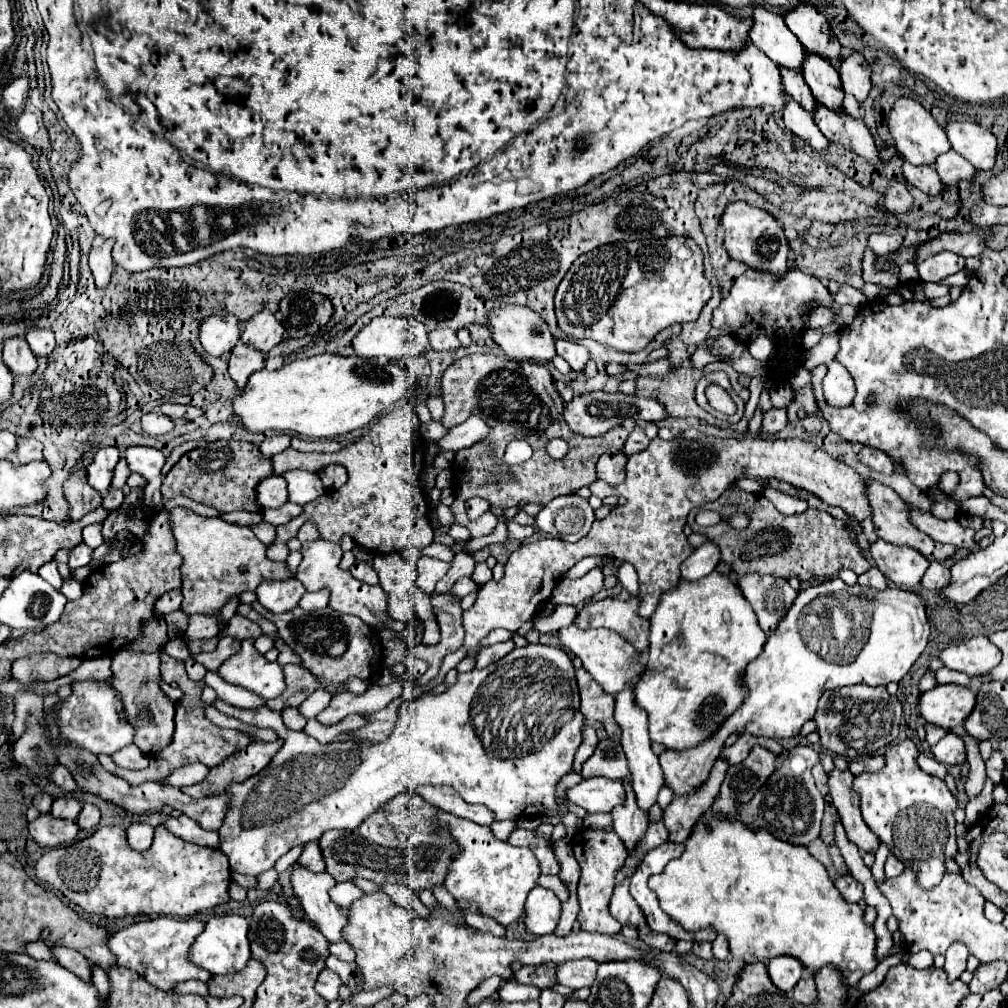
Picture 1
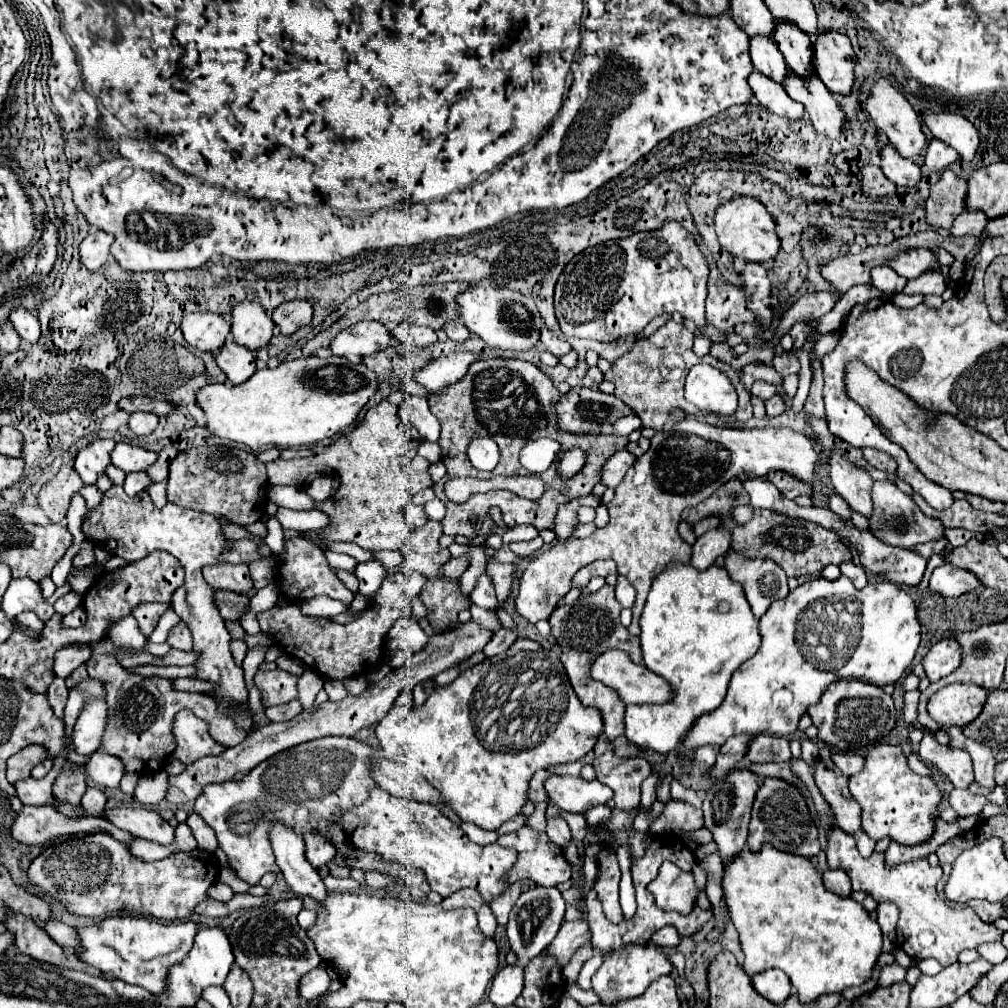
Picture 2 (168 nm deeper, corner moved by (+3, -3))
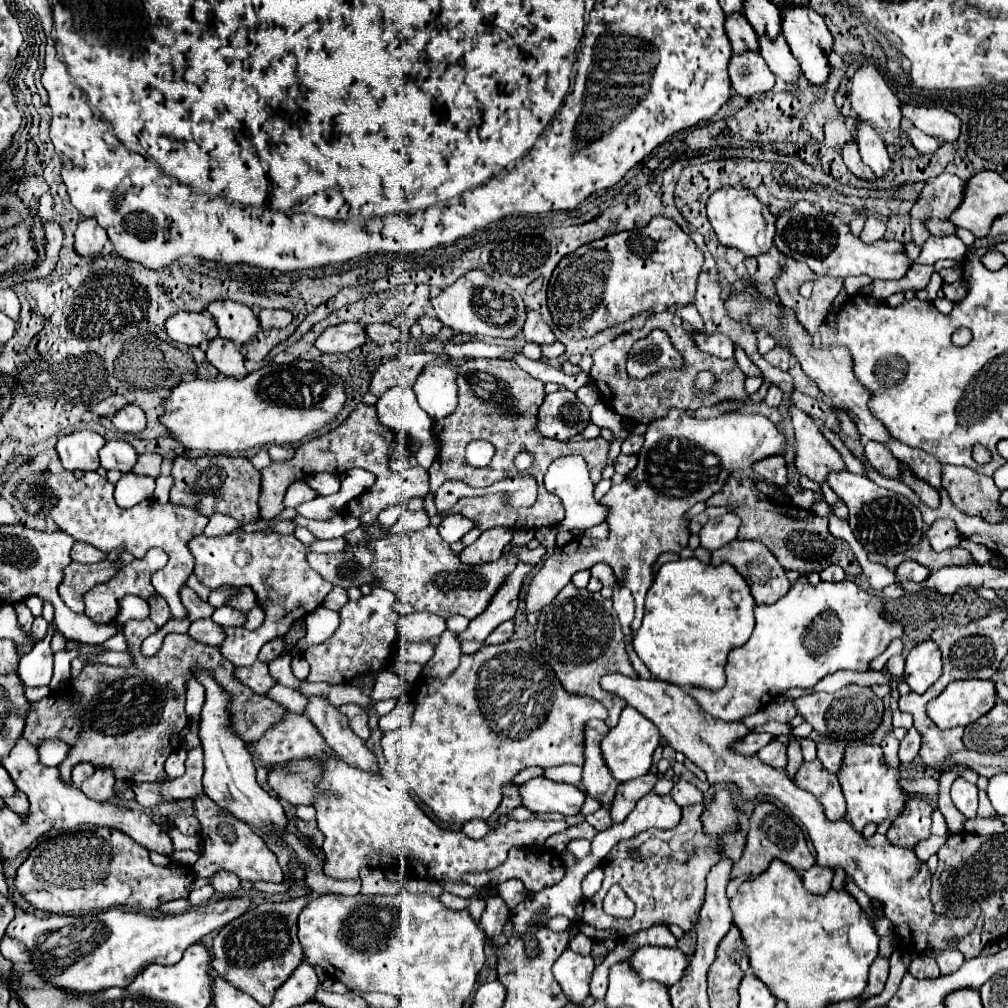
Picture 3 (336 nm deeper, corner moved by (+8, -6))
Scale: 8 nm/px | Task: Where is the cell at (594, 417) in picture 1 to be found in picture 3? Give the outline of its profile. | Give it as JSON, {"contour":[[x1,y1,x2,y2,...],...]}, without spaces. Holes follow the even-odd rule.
{"contour":[[560,388,554,394,546,394,540,410,538,410,538,424,536,432,540,432,546,438,554,440,570,440,574,436,580,436,580,432,590,424,590,410,576,398,574,392]]}

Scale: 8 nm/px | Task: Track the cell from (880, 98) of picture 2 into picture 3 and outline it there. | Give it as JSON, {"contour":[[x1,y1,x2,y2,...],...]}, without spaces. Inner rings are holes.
{"contour":[[862,64,852,78,852,110,874,128,898,130,902,112,900,100,872,64]]}

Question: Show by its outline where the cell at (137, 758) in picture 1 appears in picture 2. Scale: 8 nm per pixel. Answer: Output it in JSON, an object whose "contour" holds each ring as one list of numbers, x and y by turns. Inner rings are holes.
{"contour":[[97,751,91,755,91,761,87,765,87,773,99,785,117,787,121,777,125,775,125,765,121,765,119,757]]}

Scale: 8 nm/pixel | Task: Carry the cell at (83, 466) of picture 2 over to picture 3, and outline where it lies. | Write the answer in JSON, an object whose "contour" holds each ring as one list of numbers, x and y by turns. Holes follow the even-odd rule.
{"contour":[[80,430,62,436,56,444,56,452,66,470,98,470,98,450,104,444,106,440,100,434]]}

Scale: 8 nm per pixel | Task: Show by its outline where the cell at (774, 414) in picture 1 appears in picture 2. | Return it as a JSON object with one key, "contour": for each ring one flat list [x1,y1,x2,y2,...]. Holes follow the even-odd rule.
{"contour":[[775,395,769,401,765,401,765,407,767,407,767,417,771,419,771,417,777,417,785,411,785,401,781,401,781,397]]}

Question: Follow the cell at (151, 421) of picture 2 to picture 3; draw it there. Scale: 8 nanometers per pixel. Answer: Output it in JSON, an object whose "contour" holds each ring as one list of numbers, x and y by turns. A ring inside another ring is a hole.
{"contour":[[126,404,112,416,112,424,124,434,136,434,146,428,146,418,136,404]]}

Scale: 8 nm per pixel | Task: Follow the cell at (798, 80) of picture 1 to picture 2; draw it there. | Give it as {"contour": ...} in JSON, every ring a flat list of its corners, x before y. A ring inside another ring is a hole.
{"contour":[[751,37,749,53,751,53,755,69,765,73,773,81,783,83,785,77,789,75,789,69,787,69,787,63,785,63,781,51,767,37]]}

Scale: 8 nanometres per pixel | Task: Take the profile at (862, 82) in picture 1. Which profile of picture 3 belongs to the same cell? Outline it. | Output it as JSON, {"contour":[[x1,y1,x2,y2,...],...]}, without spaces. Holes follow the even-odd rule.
{"contour":[[784,4,784,8,780,8,782,16,784,16,784,28,782,28,782,36,786,38,794,58,798,60,804,76,814,82,814,84,822,84,826,82,828,74,830,74,830,64,828,64,828,54,832,52,832,34,828,32,822,16,818,12,814,12,810,6,802,6,802,4]]}

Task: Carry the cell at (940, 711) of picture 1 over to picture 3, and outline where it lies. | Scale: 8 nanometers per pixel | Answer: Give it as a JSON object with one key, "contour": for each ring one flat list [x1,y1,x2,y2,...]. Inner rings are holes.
{"contour":[[956,680,946,690,928,702,928,716,938,728,968,726,988,714,996,704,994,680]]}

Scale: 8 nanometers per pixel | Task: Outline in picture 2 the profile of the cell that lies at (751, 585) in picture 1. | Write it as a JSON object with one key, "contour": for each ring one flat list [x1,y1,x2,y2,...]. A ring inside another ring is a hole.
{"contour":[[729,551,725,569,729,577,743,587,757,619,763,617,773,601,783,599,789,593,785,571,769,559,743,559,739,553]]}

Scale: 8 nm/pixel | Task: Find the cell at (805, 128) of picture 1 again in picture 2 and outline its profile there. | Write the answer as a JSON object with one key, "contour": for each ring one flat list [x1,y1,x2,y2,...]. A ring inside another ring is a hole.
{"contour":[[757,71,751,73,749,85,751,85,757,101,759,101,763,107,767,107,769,111,773,111,775,115,789,117,789,119,793,119,793,121,805,119,805,109,803,109,803,105,797,103,797,101,793,101,793,99,785,93,783,85,775,83,773,79,769,79,769,77,765,77,763,73,757,73]]}

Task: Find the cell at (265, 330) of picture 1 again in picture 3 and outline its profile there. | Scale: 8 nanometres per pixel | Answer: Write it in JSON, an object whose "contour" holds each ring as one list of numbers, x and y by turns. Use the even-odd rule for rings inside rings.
{"contour":[[216,300,208,304,206,310,212,314,218,326,218,336,232,340,234,344,244,344,258,332,258,316,244,304,232,300]]}

